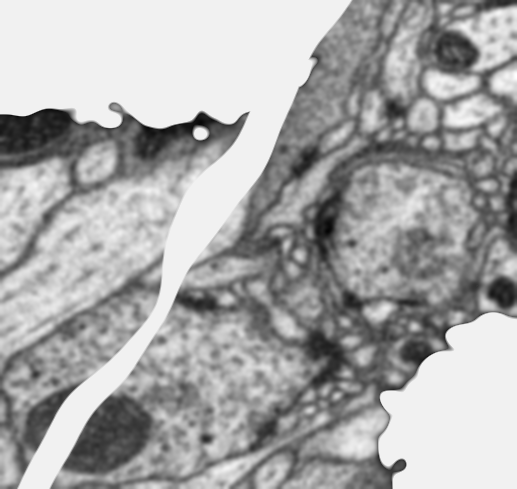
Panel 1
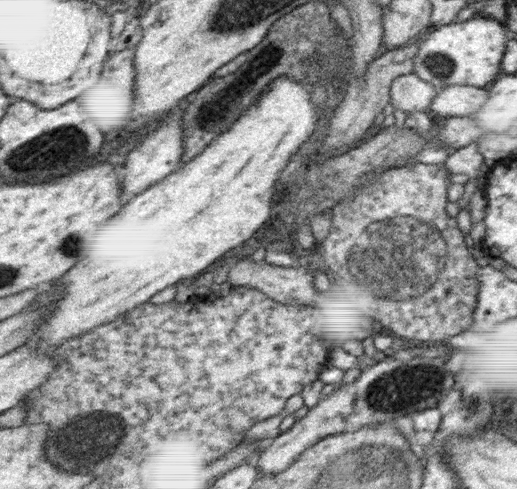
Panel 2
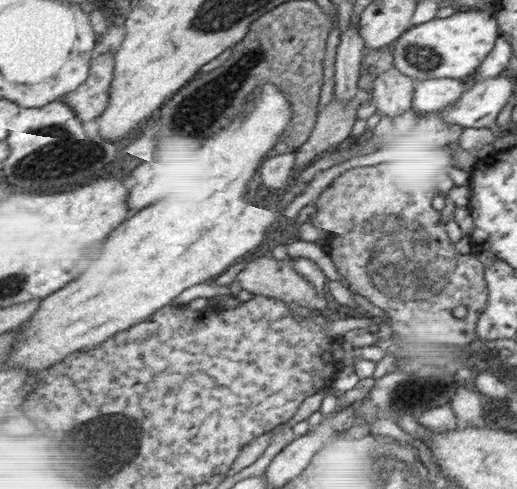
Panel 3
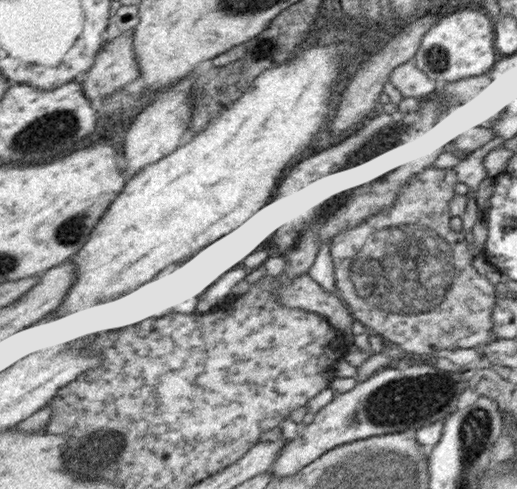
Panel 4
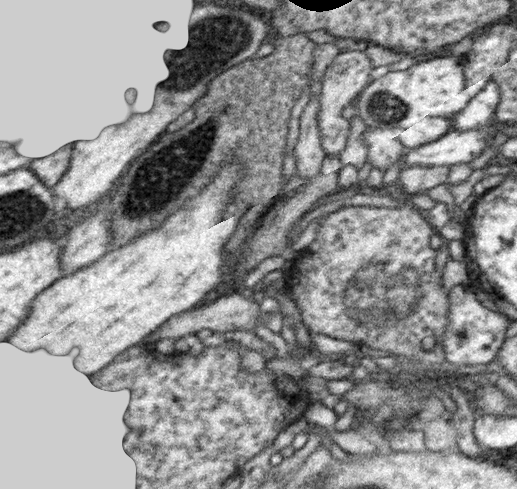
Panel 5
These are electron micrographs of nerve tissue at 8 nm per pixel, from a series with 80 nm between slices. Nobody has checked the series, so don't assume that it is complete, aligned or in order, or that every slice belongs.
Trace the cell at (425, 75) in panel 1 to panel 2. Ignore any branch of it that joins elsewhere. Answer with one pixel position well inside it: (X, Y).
(455, 100)

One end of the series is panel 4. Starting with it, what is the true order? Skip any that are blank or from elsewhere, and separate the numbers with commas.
4, 2, 3, 5, 1

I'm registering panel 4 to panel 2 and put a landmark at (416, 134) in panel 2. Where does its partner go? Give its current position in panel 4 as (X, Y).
(412, 126)

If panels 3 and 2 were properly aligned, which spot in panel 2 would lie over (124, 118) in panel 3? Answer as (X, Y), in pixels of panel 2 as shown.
(138, 122)

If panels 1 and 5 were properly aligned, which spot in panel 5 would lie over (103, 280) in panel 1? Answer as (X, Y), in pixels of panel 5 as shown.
(95, 349)

